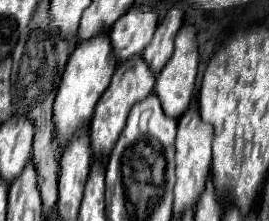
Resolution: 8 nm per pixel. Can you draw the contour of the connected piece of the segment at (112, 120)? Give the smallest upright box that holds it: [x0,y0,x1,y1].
[90,57,156,161]

